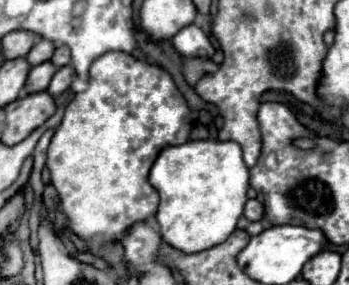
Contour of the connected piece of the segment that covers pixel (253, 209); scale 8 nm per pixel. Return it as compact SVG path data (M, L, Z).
M248 199L246 207L244 207L244 217L248 221L260 221L264 215L264 209L262 209L262 203L256 201L256 199Z

